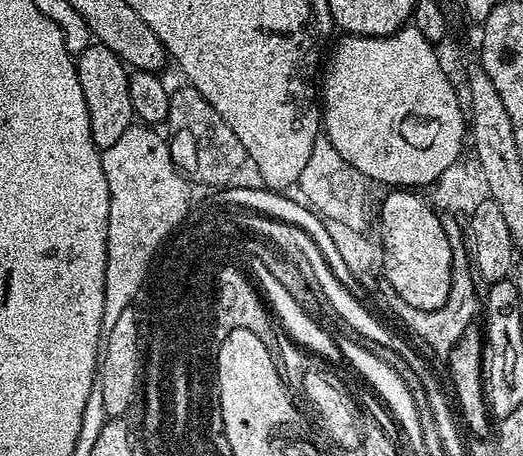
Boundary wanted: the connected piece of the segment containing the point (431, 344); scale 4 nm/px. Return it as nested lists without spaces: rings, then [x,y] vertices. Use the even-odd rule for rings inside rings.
[[[444,217],[440,220],[443,232],[449,242],[451,250],[451,290],[448,291],[447,301],[443,306],[435,310],[419,310],[396,294],[395,288],[389,280],[382,279],[378,285],[379,294],[386,308],[419,340],[421,340],[433,353],[448,357],[449,352],[454,348],[455,342],[462,337],[466,330],[472,327],[476,314],[481,310],[481,297],[477,292],[477,279],[472,269],[472,259],[468,250],[467,236],[462,223],[452,217]]]

